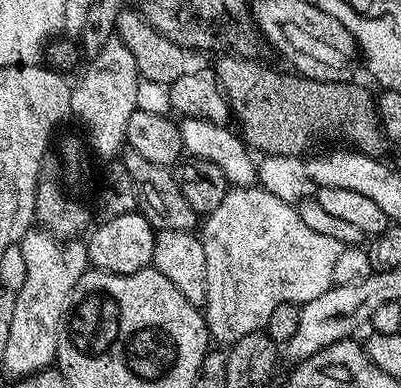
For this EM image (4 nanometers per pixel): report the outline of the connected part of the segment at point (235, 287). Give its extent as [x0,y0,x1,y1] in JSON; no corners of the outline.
[199,185,346,345]

